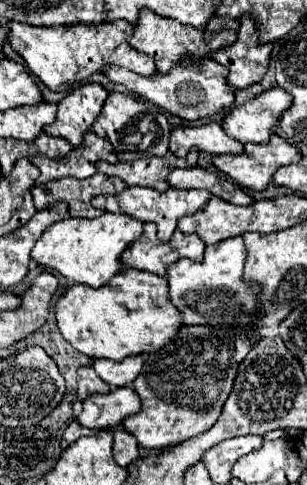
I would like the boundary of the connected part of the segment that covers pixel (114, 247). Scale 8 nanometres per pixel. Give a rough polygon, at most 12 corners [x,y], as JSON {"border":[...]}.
{"border":[[104,212],[44,230],[30,256],[100,288],[142,222]]}

